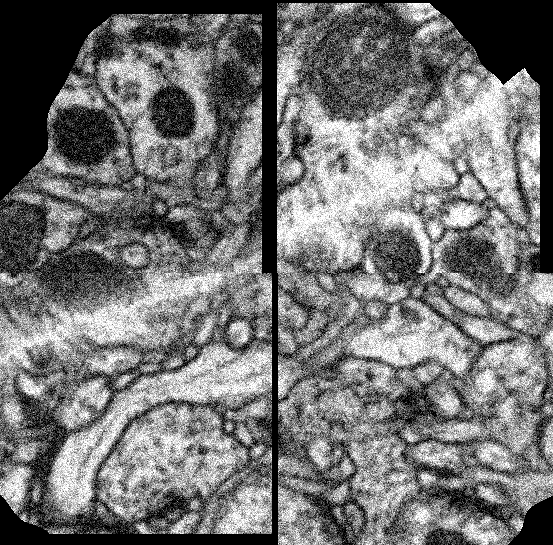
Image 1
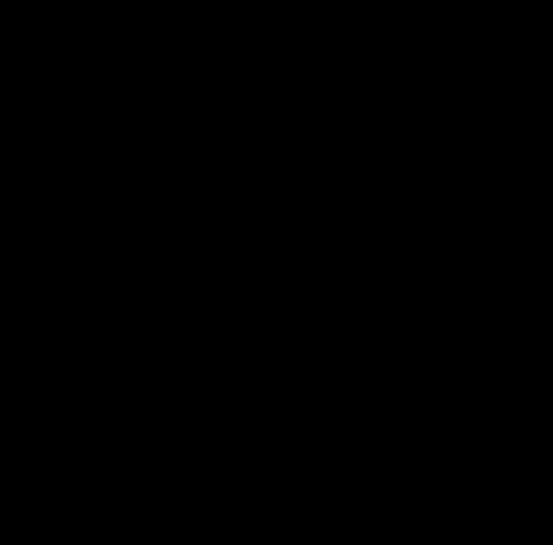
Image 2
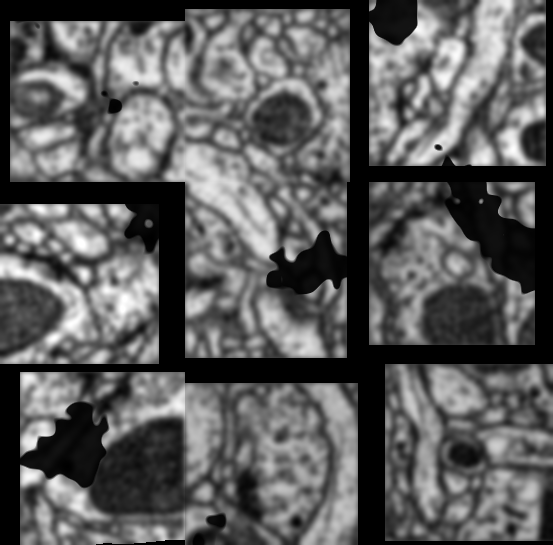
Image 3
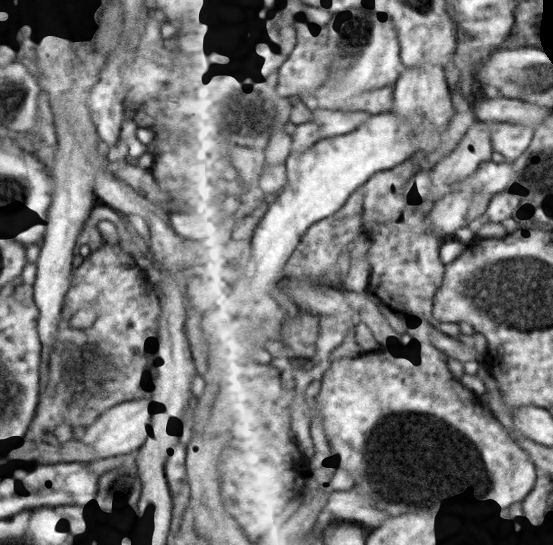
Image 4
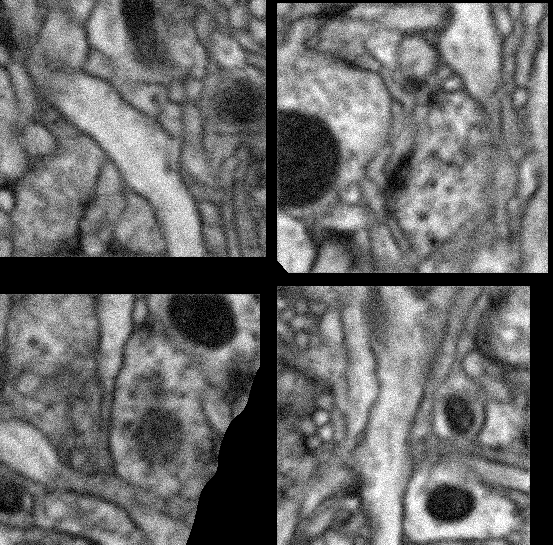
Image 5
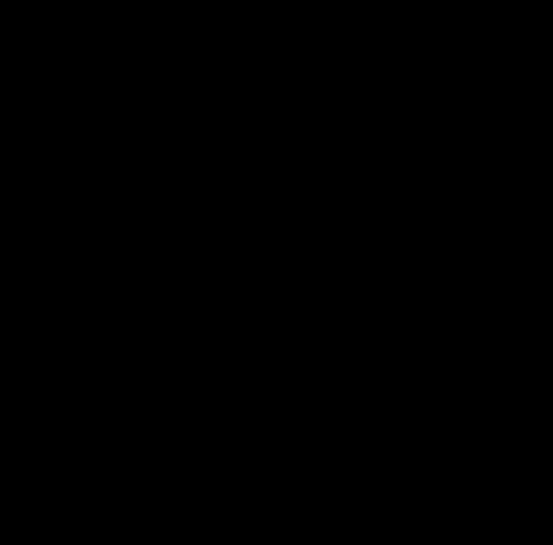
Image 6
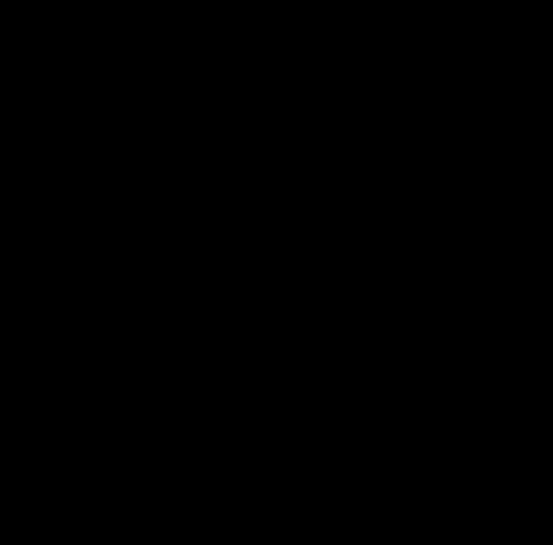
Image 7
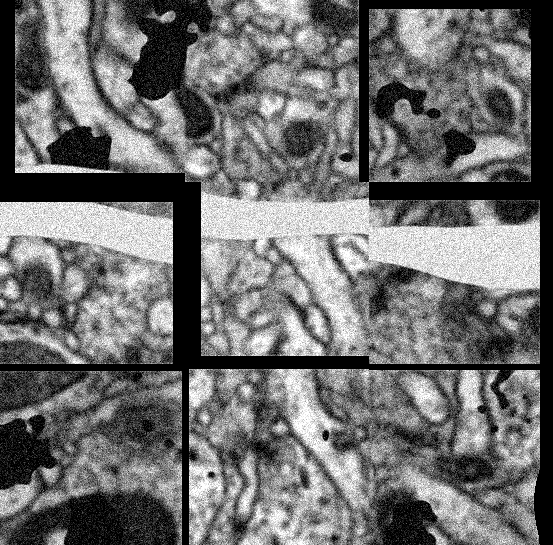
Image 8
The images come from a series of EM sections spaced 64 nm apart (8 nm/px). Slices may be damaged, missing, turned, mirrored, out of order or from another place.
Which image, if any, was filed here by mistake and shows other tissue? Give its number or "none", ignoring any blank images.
none

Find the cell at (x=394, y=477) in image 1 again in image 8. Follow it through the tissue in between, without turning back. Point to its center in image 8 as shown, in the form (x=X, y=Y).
(x=122, y=280)

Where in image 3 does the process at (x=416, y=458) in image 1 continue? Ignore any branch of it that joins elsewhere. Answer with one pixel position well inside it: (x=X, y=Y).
(x=78, y=236)

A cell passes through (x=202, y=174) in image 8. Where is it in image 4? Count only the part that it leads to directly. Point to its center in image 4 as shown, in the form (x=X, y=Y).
(x=332, y=122)

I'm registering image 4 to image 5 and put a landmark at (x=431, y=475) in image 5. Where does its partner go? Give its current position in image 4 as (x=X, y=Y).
(x=25, y=172)

